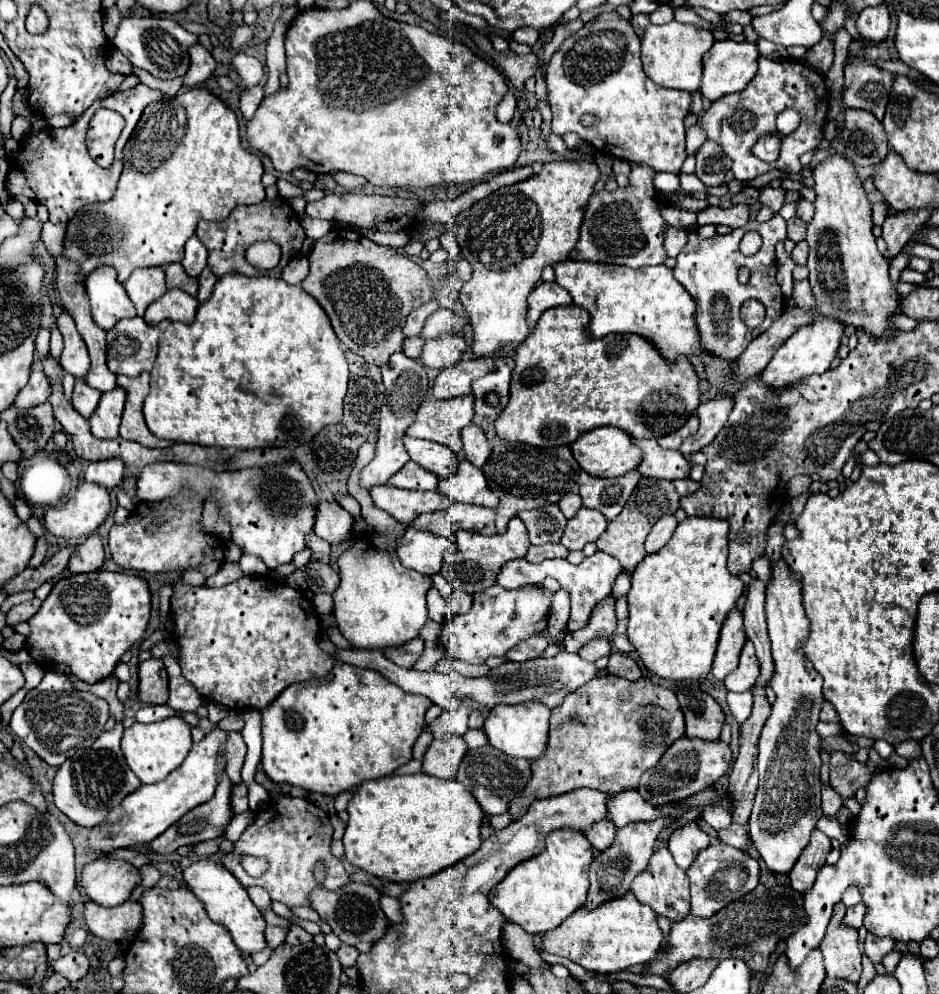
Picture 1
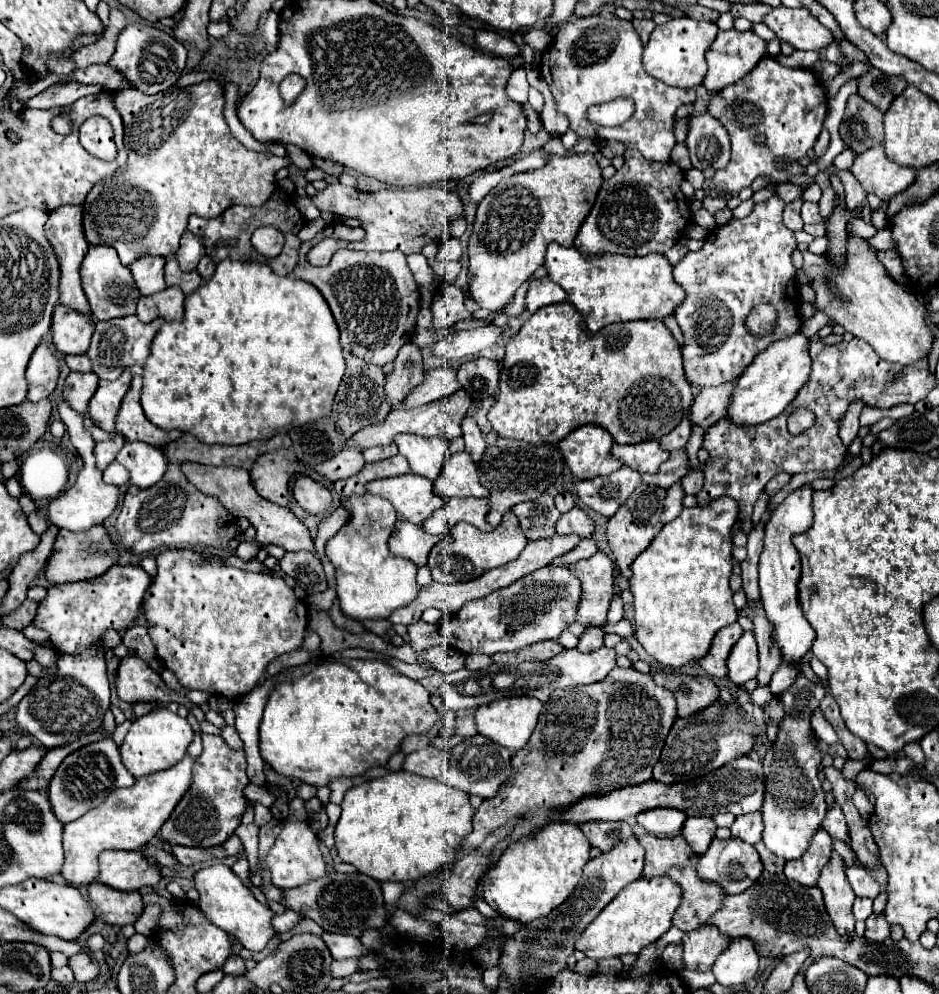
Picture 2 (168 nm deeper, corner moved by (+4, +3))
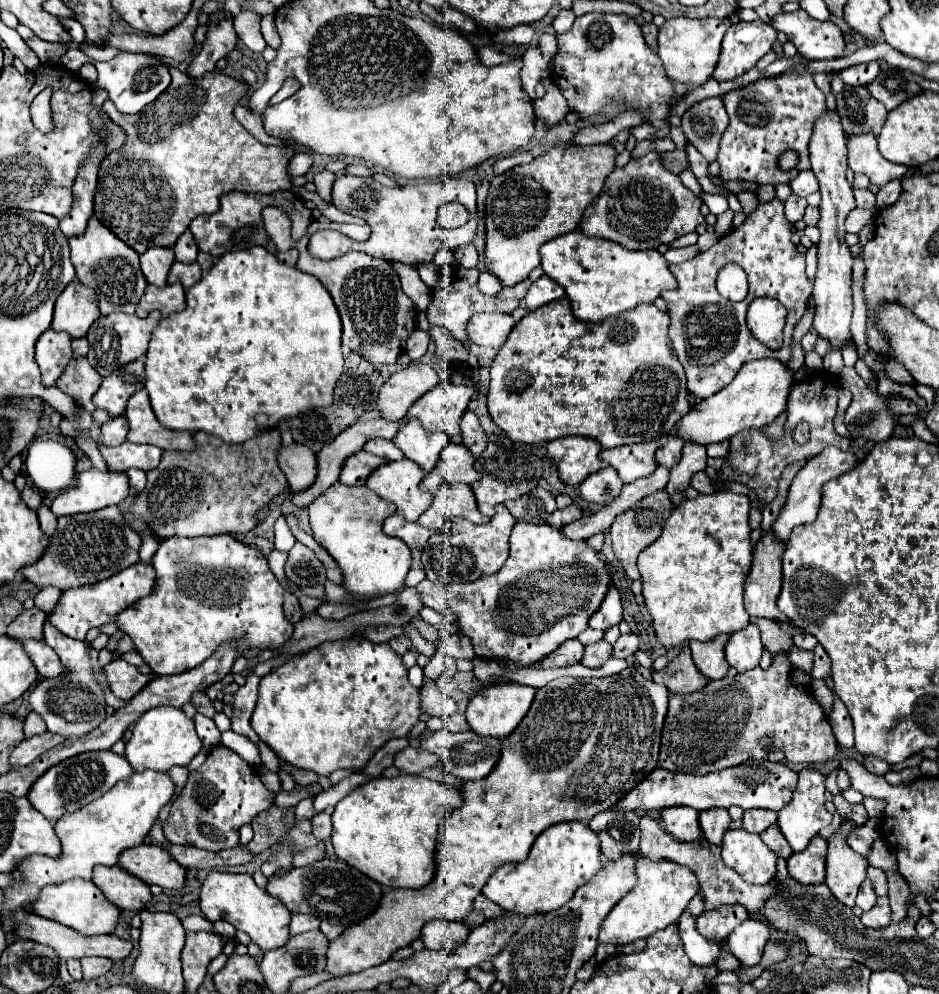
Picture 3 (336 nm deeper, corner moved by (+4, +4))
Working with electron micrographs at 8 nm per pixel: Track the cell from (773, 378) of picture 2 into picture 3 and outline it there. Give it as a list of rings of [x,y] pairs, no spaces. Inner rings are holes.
[[[777,358],[751,360],[751,364],[743,364],[735,380],[727,388],[723,388],[723,392],[717,392],[715,396],[709,396],[693,406],[691,412],[679,422],[677,432],[685,442],[693,440],[707,446],[711,442],[723,442],[749,428],[763,428],[785,412],[793,382],[795,374]]]

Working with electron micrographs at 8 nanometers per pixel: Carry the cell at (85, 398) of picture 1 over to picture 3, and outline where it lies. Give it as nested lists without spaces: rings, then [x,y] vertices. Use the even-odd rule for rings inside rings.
[[[73,358],[69,362],[69,366],[65,368],[65,372],[61,374],[57,388],[63,390],[65,394],[69,394],[85,412],[93,414],[95,406],[91,402],[91,396],[101,386],[101,380],[103,378],[91,368],[87,358],[83,358],[83,360]]]

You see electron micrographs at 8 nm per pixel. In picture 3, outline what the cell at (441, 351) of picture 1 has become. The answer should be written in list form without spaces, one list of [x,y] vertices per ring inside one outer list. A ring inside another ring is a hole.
[[[499,312],[477,314],[467,324],[469,344],[499,350],[505,344],[513,326],[515,320],[511,318],[511,314],[499,314]]]

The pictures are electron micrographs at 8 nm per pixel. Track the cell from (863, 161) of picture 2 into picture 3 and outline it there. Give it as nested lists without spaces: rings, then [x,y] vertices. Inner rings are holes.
[[[871,134],[853,136],[847,142],[849,148],[849,168],[853,172],[861,172],[869,176],[871,184],[885,186],[891,180],[901,180],[907,174],[907,166],[893,164],[885,160],[877,150],[877,140]]]

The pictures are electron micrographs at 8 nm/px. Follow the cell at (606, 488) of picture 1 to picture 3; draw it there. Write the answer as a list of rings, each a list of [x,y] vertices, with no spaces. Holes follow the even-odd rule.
[[[611,466],[587,476],[587,480],[583,480],[583,484],[579,484],[583,500],[595,502],[601,506],[605,506],[609,500],[617,498],[621,494],[621,488],[623,488],[623,480]]]

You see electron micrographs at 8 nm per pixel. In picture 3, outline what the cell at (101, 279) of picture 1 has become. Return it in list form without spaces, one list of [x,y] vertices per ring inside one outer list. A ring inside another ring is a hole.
[[[91,218],[91,224],[87,226],[87,232],[83,236],[75,236],[69,240],[69,248],[71,262],[77,270],[77,278],[83,286],[95,290],[101,314],[103,316],[111,312],[133,314],[139,298],[147,288],[147,280],[139,268],[139,254],[127,248],[127,244],[123,244],[113,232],[103,228],[103,224],[97,222],[95,218]]]

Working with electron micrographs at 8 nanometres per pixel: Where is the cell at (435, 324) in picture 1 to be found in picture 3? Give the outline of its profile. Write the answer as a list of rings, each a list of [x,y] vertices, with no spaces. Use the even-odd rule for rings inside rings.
[[[447,266],[441,268],[439,272],[439,284],[435,286],[433,292],[433,302],[427,308],[427,318],[431,324],[439,324],[443,328],[447,328],[457,340],[465,342],[467,340],[467,332],[465,326],[469,322],[471,316],[479,314],[479,312],[513,312],[517,306],[521,306],[519,300],[505,300],[505,302],[495,302],[495,298],[485,296],[479,292],[477,288],[477,270],[473,268],[463,268],[463,266]]]

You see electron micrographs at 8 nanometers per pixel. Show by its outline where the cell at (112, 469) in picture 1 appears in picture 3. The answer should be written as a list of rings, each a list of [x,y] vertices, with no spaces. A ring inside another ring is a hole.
[[[125,416],[113,418],[101,426],[101,444],[103,446],[119,446],[127,440],[127,432],[129,432],[129,428],[127,428]]]

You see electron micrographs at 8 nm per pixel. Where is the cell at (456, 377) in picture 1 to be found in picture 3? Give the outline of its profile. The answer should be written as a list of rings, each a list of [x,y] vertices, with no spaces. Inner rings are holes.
[[[409,364],[395,372],[379,392],[377,410],[387,420],[401,420],[409,408],[441,382],[439,374],[427,364]]]

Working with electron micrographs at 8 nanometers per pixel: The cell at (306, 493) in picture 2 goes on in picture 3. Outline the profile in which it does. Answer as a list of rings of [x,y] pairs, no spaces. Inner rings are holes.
[[[293,444],[289,448],[281,448],[277,456],[279,468],[287,476],[287,484],[291,492],[305,492],[315,484],[317,478],[317,460],[309,448]]]

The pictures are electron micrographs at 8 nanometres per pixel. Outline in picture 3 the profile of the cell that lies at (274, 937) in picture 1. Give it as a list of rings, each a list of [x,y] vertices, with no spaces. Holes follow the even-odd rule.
[[[293,914],[291,916],[291,922],[289,922],[291,936],[303,934],[307,930],[317,930],[317,928],[319,928],[319,920],[315,916],[309,916],[309,914]]]

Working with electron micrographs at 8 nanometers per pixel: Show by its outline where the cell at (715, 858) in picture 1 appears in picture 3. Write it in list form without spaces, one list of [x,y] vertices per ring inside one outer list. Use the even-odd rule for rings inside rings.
[[[727,830],[721,842],[721,860],[749,884],[767,884],[775,876],[777,854],[759,836],[741,830]]]

